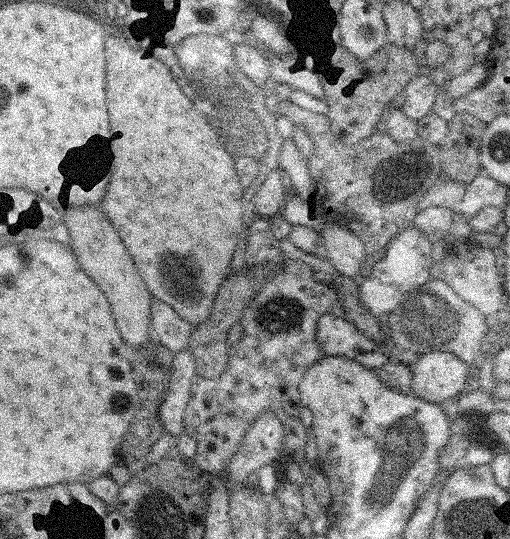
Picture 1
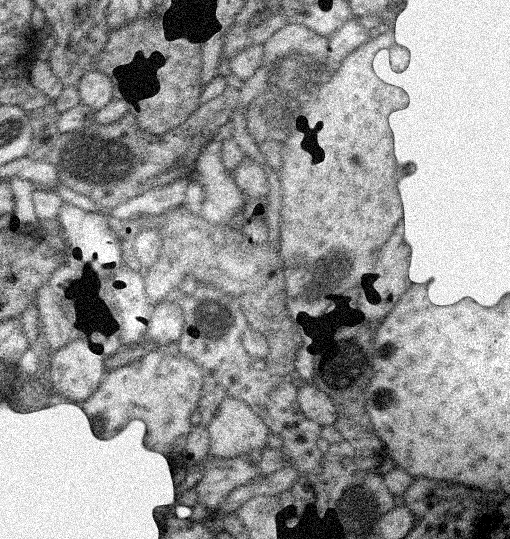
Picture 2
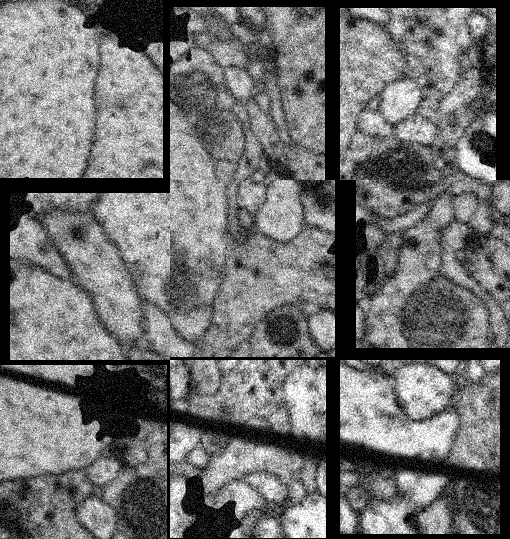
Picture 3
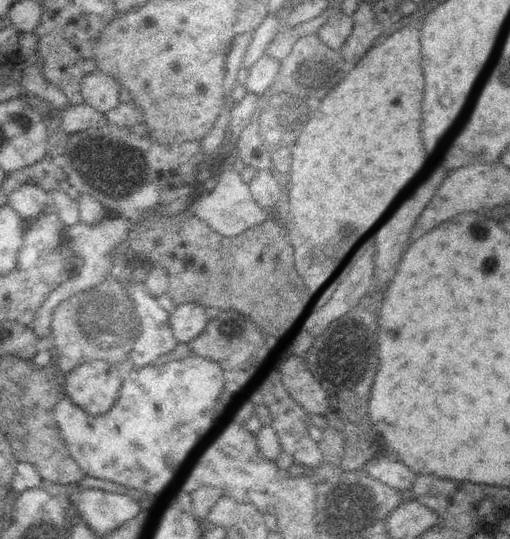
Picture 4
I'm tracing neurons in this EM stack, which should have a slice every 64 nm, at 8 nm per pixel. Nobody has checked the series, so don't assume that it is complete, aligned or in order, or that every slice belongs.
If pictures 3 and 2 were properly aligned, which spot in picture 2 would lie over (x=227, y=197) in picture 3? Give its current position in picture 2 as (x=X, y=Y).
(x=282, y=187)

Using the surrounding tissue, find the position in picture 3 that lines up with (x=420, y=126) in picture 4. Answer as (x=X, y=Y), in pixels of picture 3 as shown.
(x=94, y=125)

